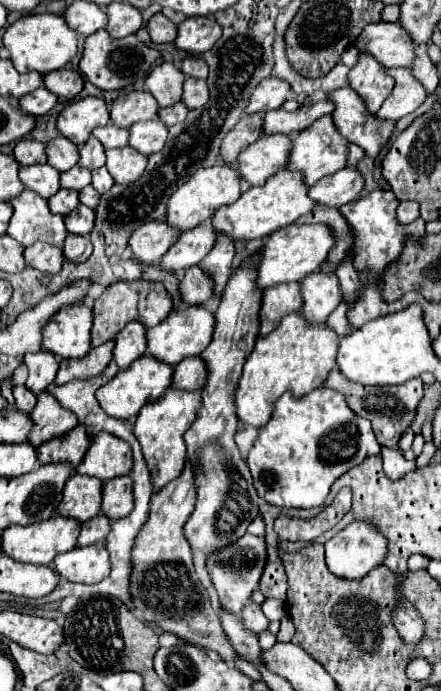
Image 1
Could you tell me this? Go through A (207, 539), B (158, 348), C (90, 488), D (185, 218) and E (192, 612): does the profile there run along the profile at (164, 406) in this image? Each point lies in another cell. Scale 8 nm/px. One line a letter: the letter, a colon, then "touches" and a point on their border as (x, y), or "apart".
A: touches (192, 425)
B: apart
C: apart
D: apart
E: touches (173, 478)

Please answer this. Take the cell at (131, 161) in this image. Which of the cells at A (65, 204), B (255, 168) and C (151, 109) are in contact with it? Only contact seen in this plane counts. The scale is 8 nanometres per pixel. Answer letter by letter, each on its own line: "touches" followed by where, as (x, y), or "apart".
A: apart
B: apart
C: apart

